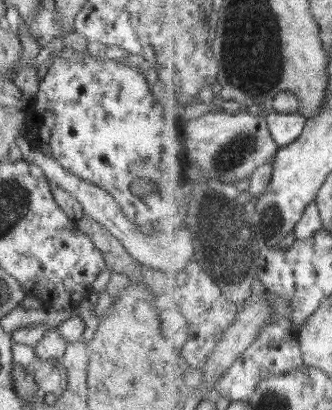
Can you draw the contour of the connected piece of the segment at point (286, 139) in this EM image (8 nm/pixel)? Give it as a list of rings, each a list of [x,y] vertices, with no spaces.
[[[274,107],[267,113],[267,119],[269,119],[275,139],[282,146],[295,143],[306,132],[308,125],[305,114],[283,113]]]

